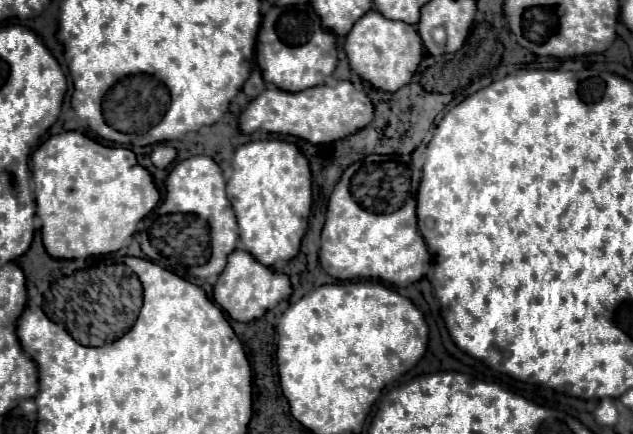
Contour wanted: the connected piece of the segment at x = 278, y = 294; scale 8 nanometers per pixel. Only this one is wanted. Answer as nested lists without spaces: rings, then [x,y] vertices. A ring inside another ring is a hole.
[[[235,249],[229,257],[227,267],[223,269],[223,273],[219,275],[219,279],[215,283],[213,297],[219,303],[219,307],[229,313],[231,319],[249,323],[253,319],[263,317],[269,309],[277,307],[283,299],[289,299],[291,293],[293,293],[291,281],[285,273],[277,273],[277,271],[261,265],[249,251]]]

